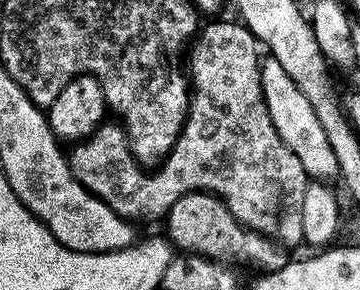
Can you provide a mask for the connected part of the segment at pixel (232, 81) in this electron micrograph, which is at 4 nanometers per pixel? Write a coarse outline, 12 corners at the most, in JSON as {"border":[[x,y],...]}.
{"border":[[204,24],[191,107],[148,171],[118,123],[69,164],[125,221],[186,193],[302,246],[309,178],[267,114],[255,36]]}

